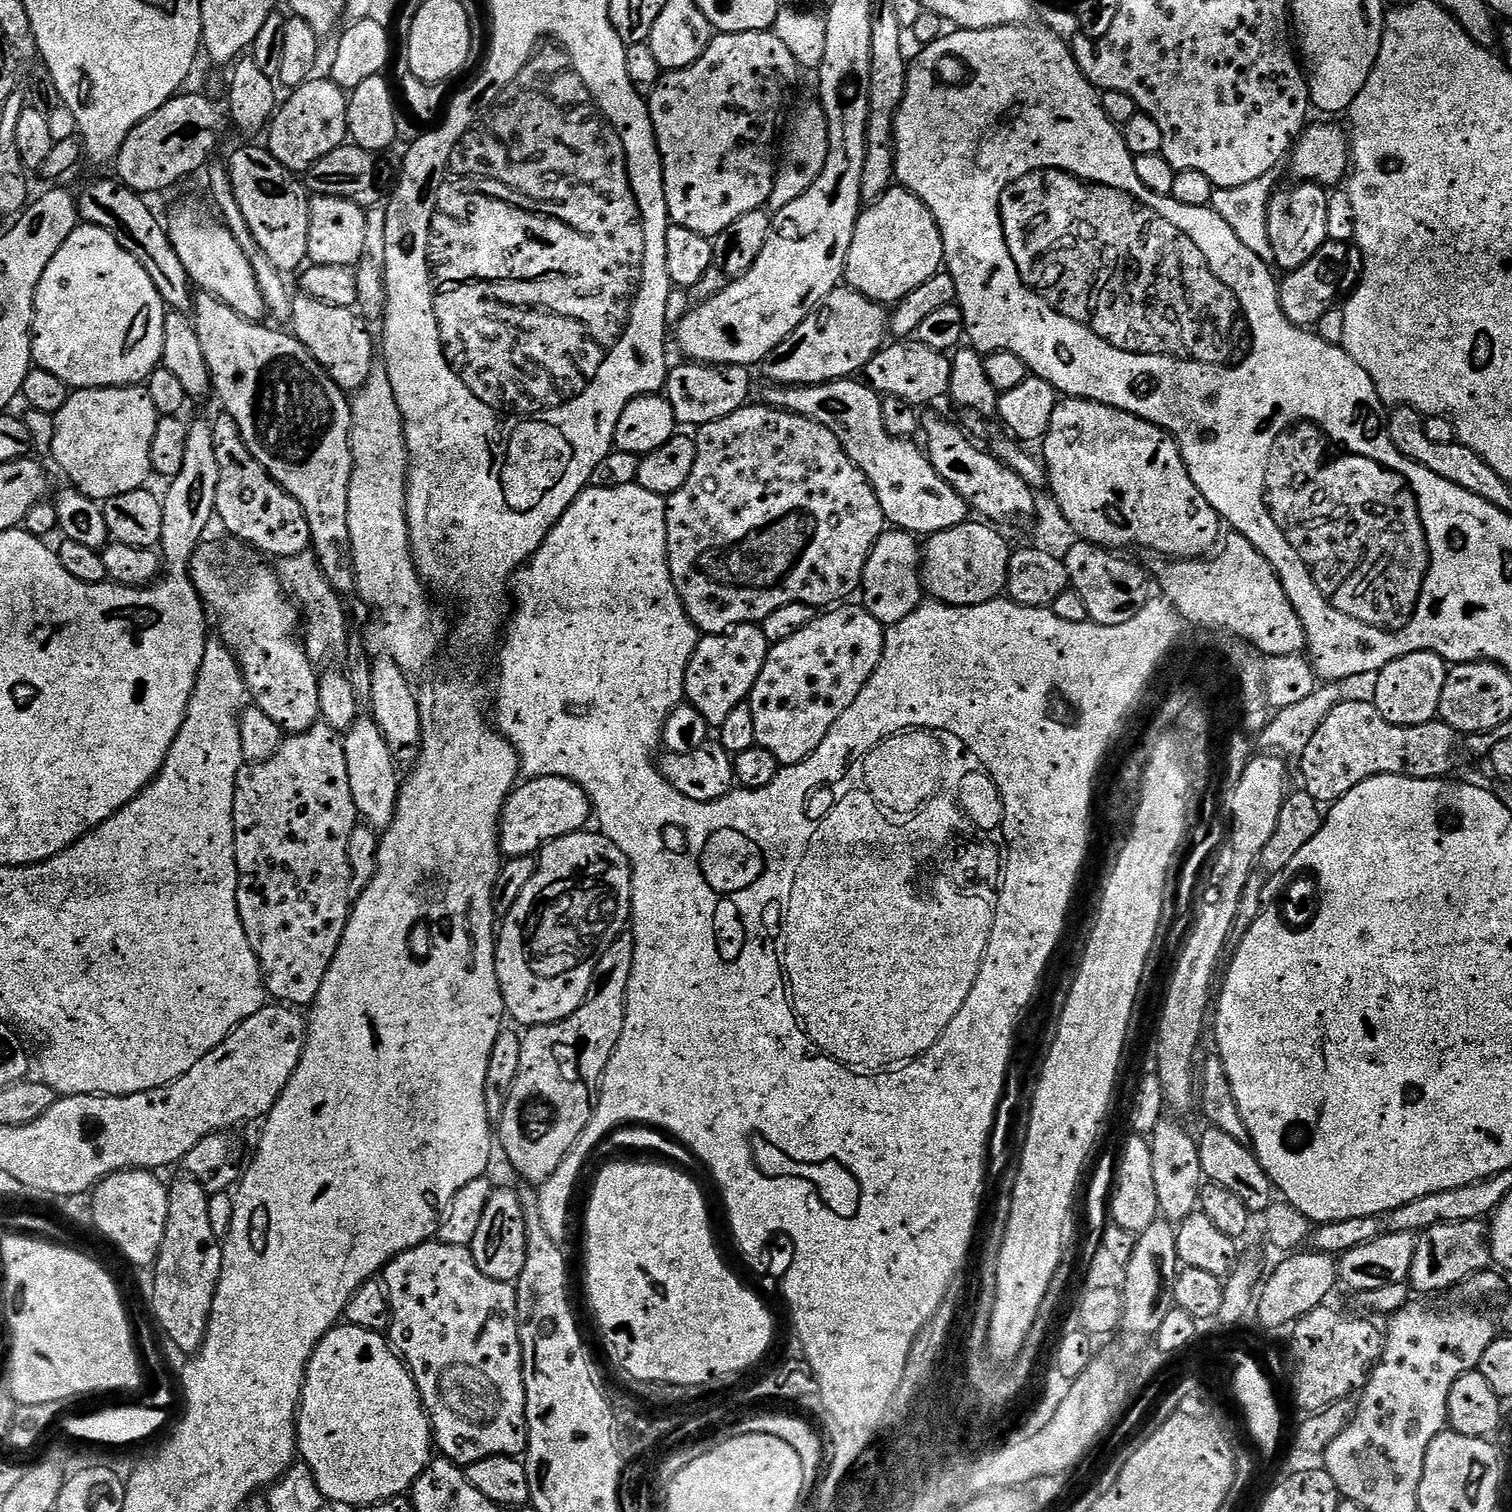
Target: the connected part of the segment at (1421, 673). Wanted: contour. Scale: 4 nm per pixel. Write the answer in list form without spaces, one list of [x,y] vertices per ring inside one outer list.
[[[1433,652],[1406,654],[1375,673],[1376,689],[1370,693],[1370,699],[1386,722],[1417,728],[1439,717],[1442,686],[1446,686],[1448,669],[1446,661]]]

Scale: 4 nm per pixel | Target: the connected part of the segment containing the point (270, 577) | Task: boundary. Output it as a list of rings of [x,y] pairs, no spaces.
[[[201,543],[192,555],[190,575],[200,595],[200,601],[210,613],[215,627],[216,624],[220,627],[219,639],[232,651],[237,664],[240,665],[240,673],[244,675],[246,692],[251,703],[260,708],[262,714],[274,718],[274,722],[279,724],[285,733],[299,734],[310,730],[310,726],[320,720],[318,690],[321,677],[318,672],[316,676],[317,667],[308,657],[301,637],[296,637],[296,631],[301,631],[302,628],[302,616],[297,605],[290,599],[275,567],[248,564],[246,557],[239,556],[236,552],[223,552],[218,545],[208,543]]]

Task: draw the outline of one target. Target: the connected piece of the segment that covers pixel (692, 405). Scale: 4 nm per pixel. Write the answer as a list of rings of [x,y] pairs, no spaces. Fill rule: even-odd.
[[[683,363],[669,371],[666,381],[666,395],[670,406],[674,406],[677,425],[685,424],[688,430],[695,430],[703,424],[718,422],[718,418],[726,418],[726,414],[734,414],[734,410],[749,403],[752,380],[745,365]]]

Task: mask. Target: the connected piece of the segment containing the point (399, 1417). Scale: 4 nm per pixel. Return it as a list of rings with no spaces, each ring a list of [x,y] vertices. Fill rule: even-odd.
[[[344,1322],[330,1329],[322,1338],[322,1342],[318,1342],[304,1375],[304,1391],[300,1393],[300,1411],[296,1418],[296,1447],[299,1459],[310,1466],[310,1470],[314,1474],[314,1482],[318,1482],[318,1490],[324,1495],[325,1501],[332,1503],[333,1500],[336,1504],[363,1506],[405,1495],[416,1479],[426,1470],[426,1466],[432,1463],[434,1437],[432,1422],[428,1419],[428,1411],[424,1408],[424,1401],[420,1398],[420,1391],[408,1370],[408,1365],[400,1359],[391,1343],[381,1333],[362,1330],[358,1326]]]

